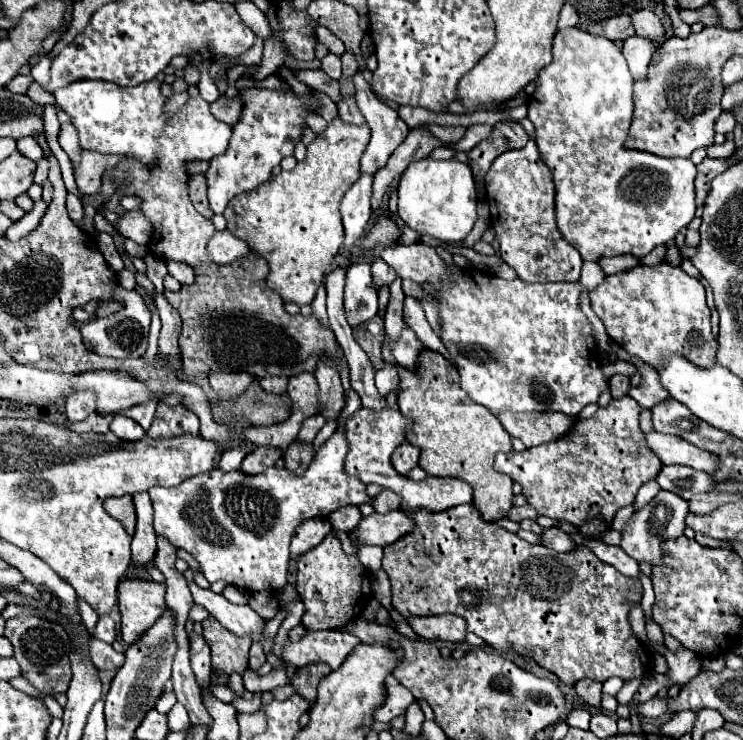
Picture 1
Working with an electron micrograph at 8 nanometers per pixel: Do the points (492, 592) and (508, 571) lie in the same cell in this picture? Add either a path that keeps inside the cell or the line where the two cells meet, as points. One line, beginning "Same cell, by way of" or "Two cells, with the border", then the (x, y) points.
Same cell, by way of (492, 575)

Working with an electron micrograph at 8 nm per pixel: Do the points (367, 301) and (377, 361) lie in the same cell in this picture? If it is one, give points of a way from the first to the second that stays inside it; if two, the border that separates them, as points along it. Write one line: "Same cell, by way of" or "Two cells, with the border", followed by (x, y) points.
Two cells, with the border (353, 328), (360, 326), (362, 323), (368, 322), (370, 319), (373, 319), (377, 315), (377, 312), (379, 311), (379, 288)

